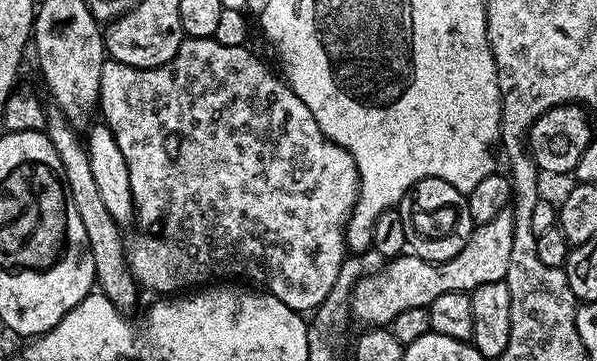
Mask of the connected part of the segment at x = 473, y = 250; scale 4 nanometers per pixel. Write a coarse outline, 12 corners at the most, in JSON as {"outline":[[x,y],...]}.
{"outline":[[512,209],[477,226],[459,256],[412,252],[358,280],[352,317],[385,328],[446,292],[503,282]]}

